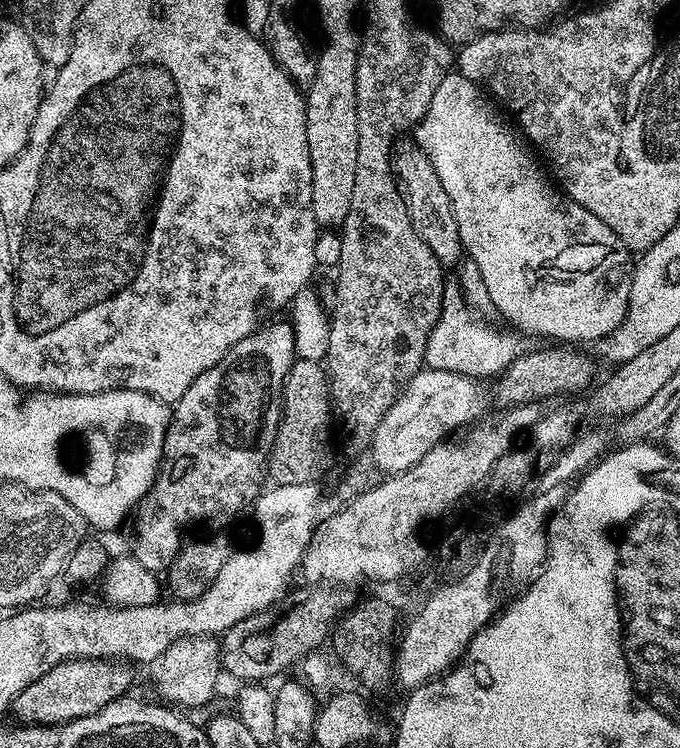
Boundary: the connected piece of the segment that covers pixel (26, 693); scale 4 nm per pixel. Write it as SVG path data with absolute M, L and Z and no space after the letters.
M63 660L58 666L46 670L42 678L30 682L18 698L14 698L10 712L17 716L20 724L65 724L78 718L86 718L90 714L98 714L102 706L120 699L129 691L132 684L133 669L124 662L113 662L110 660Z

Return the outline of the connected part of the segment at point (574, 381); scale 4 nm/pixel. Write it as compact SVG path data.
M572 346L548 347L552 348L540 348L537 352L525 351L509 368L499 373L500 385L497 386L496 392L500 395L501 405L536 404L541 402L540 400L550 399L551 396L564 396L567 392L580 394L597 379L597 361L591 355L588 357L584 352L575 352L572 349L575 347Z

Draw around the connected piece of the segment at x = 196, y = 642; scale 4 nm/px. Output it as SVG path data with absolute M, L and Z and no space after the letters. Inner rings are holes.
M184 636L154 661L150 671L161 701L180 710L200 708L211 702L216 692L216 679L222 676L220 640L211 636Z

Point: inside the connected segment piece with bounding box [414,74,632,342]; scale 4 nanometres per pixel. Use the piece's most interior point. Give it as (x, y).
(550, 267)

